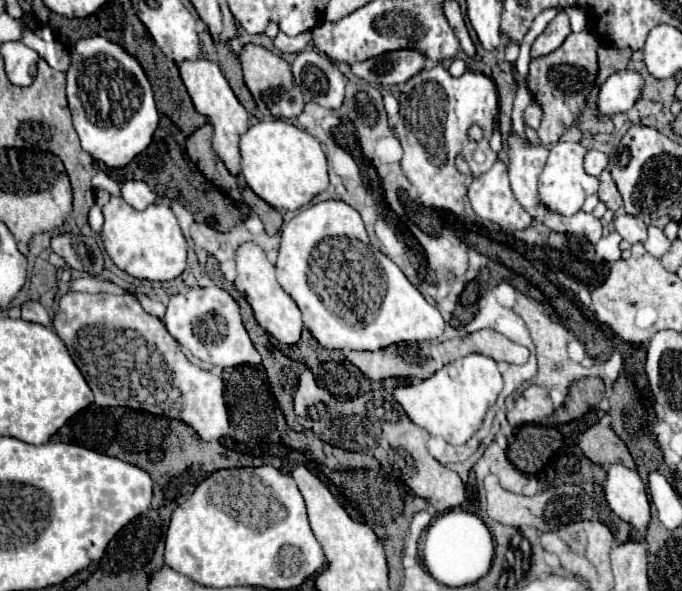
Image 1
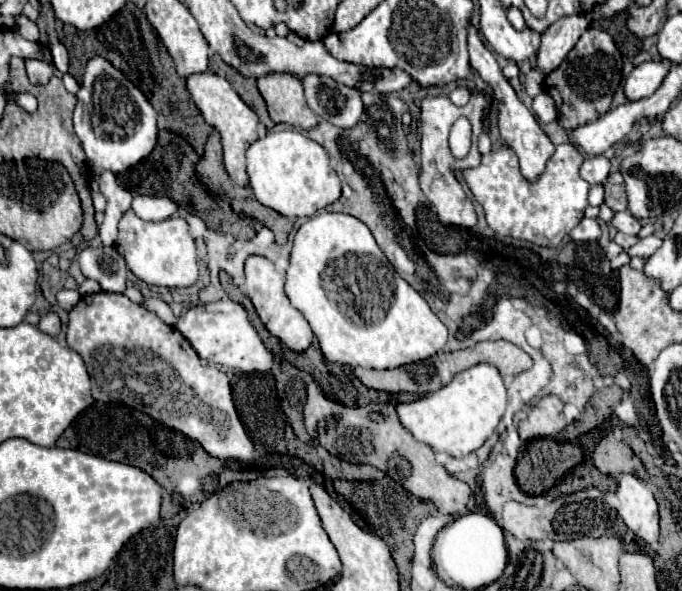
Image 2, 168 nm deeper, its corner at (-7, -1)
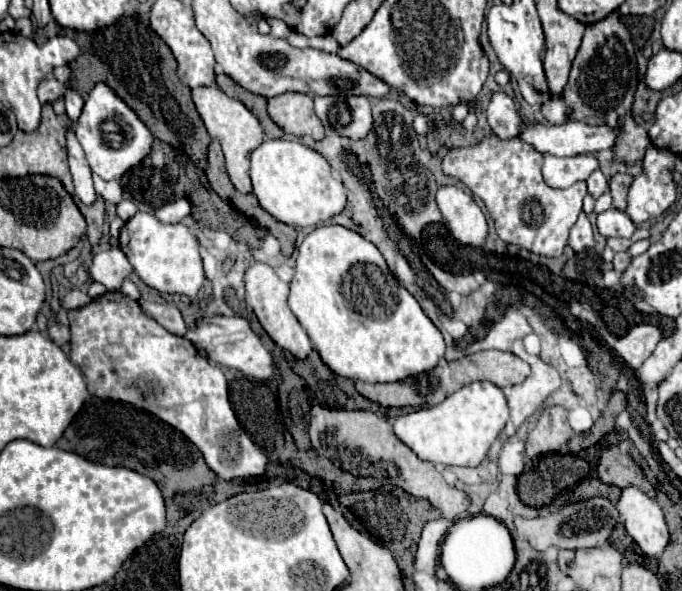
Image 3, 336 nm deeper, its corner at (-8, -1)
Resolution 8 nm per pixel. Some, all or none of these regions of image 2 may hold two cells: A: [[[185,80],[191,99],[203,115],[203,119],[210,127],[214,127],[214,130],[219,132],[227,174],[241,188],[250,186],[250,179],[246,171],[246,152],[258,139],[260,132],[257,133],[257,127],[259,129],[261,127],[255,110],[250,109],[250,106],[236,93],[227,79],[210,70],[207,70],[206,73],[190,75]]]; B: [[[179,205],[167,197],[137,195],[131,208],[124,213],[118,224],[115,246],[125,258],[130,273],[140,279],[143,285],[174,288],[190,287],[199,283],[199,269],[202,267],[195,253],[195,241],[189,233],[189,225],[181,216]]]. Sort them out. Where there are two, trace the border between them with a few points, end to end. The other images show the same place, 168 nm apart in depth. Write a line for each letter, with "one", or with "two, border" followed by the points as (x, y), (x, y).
A: one
B: two, border (131, 208), (141, 218), (148, 221), (164, 220), (169, 216), (172, 217)

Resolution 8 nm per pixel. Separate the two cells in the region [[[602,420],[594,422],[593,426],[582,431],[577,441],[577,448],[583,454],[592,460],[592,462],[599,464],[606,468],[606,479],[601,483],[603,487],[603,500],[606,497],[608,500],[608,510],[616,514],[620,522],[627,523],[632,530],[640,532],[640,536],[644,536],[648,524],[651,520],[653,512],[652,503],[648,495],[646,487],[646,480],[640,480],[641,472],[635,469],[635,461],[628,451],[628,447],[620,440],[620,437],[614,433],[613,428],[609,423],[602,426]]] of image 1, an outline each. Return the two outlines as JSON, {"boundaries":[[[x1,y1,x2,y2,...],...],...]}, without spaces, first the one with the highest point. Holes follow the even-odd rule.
{"boundaries":[[[602,420,596,421,593,426,582,431,576,447,589,460,604,468,610,464,620,463,635,469,635,461,626,444,614,433,609,423,602,426,603,423]],[[614,463,606,467,606,479,601,483,603,487,603,500,608,500,608,510,616,514,620,522,627,523,632,530,640,532,644,536,653,512,652,503,648,495,646,480,640,480,641,472,636,469,630,469,624,464]]]}

